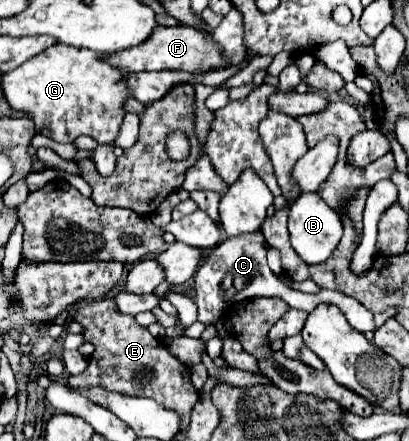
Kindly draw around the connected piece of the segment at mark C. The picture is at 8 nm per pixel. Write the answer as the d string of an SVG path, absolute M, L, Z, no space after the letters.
M261 232L245 234L245 236L237 236L237 238L225 238L215 250L211 248L211 252L205 256L203 264L199 266L199 270L195 272L195 278L193 278L195 302L199 304L199 322L215 324L221 318L221 314L229 312L231 308L235 308L235 304L241 304L247 298L275 296L275 298L285 300L291 308L303 310L307 314L311 314L319 304L335 304L341 308L347 322L355 330L359 330L363 334L377 330L371 312L365 310L365 306L361 306L355 298L349 298L341 292L333 292L333 290L319 290L317 294L303 294L303 292L297 292L297 290L291 290L289 286L285 286L269 270L265 254L267 254L267 242Z

